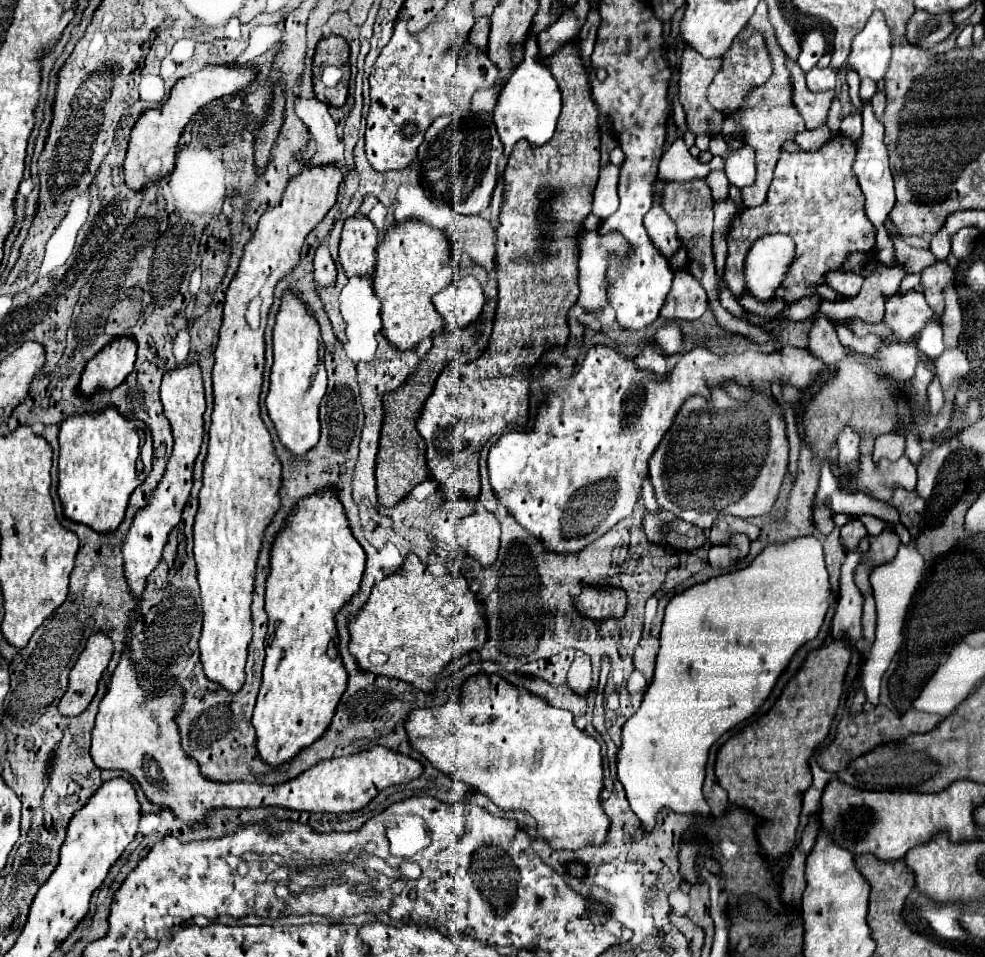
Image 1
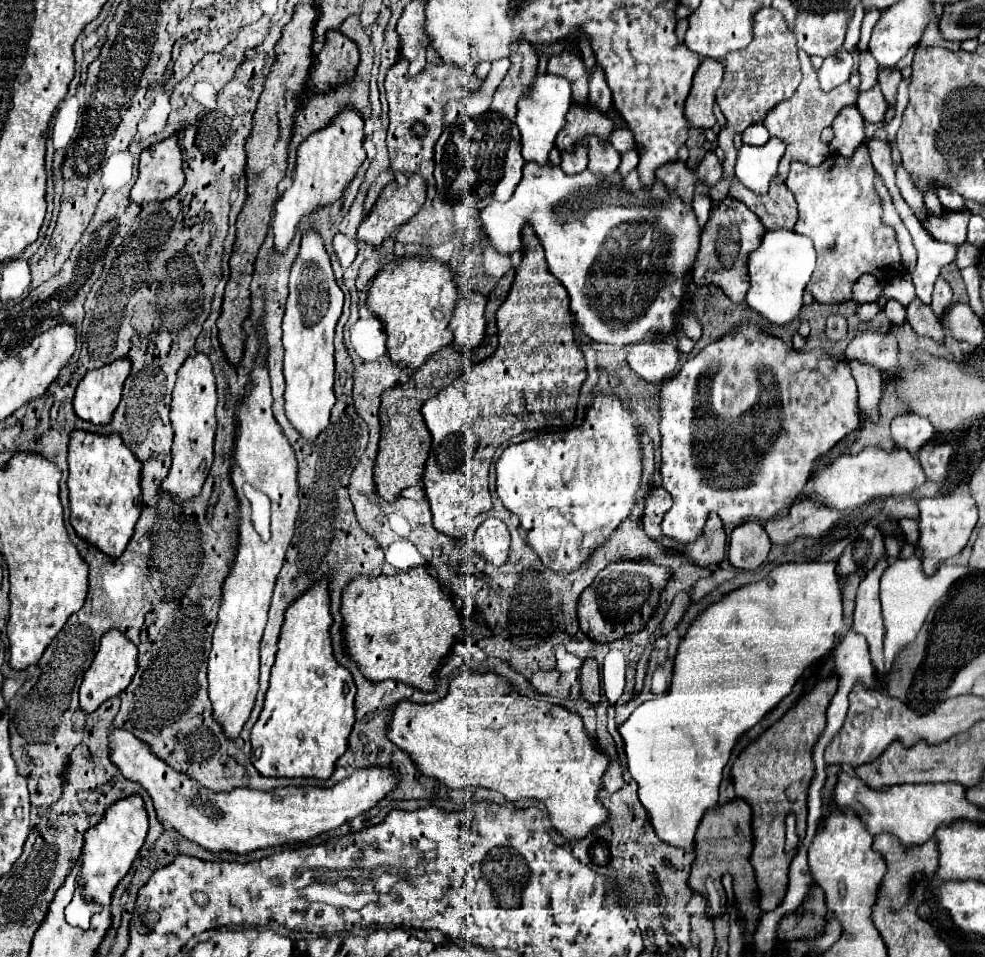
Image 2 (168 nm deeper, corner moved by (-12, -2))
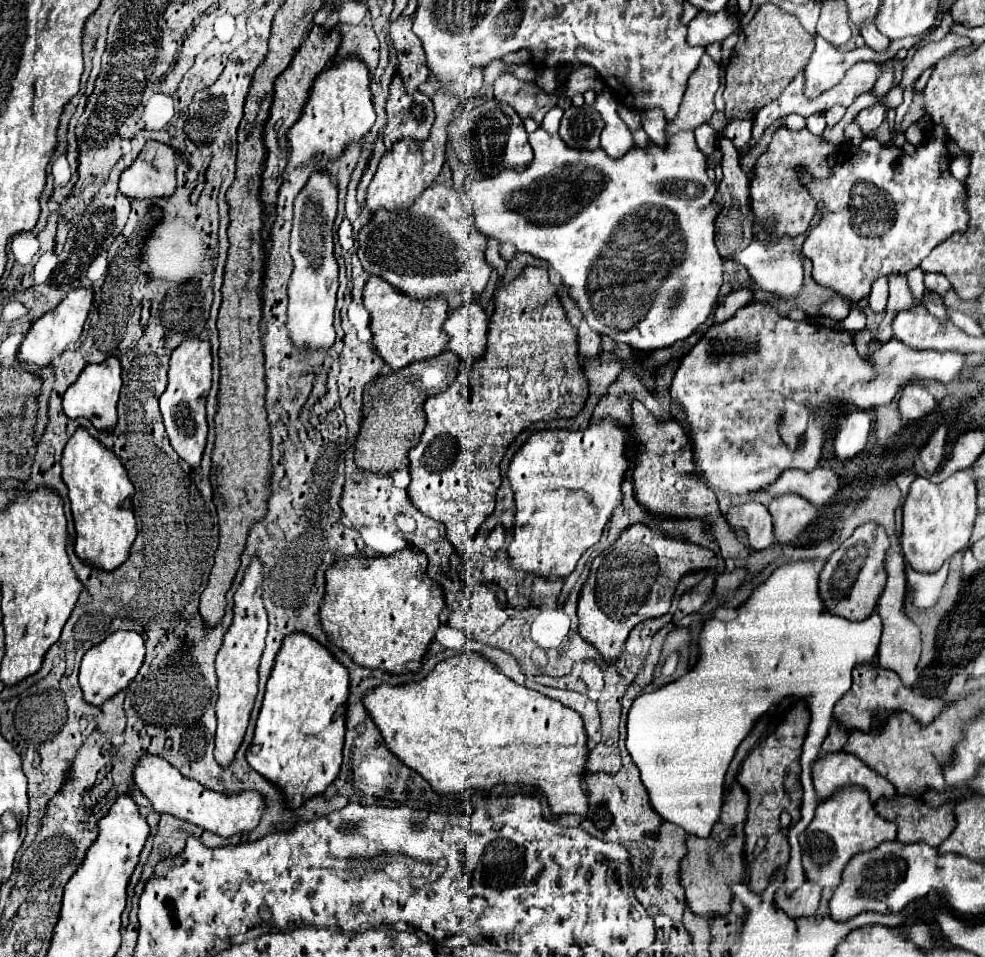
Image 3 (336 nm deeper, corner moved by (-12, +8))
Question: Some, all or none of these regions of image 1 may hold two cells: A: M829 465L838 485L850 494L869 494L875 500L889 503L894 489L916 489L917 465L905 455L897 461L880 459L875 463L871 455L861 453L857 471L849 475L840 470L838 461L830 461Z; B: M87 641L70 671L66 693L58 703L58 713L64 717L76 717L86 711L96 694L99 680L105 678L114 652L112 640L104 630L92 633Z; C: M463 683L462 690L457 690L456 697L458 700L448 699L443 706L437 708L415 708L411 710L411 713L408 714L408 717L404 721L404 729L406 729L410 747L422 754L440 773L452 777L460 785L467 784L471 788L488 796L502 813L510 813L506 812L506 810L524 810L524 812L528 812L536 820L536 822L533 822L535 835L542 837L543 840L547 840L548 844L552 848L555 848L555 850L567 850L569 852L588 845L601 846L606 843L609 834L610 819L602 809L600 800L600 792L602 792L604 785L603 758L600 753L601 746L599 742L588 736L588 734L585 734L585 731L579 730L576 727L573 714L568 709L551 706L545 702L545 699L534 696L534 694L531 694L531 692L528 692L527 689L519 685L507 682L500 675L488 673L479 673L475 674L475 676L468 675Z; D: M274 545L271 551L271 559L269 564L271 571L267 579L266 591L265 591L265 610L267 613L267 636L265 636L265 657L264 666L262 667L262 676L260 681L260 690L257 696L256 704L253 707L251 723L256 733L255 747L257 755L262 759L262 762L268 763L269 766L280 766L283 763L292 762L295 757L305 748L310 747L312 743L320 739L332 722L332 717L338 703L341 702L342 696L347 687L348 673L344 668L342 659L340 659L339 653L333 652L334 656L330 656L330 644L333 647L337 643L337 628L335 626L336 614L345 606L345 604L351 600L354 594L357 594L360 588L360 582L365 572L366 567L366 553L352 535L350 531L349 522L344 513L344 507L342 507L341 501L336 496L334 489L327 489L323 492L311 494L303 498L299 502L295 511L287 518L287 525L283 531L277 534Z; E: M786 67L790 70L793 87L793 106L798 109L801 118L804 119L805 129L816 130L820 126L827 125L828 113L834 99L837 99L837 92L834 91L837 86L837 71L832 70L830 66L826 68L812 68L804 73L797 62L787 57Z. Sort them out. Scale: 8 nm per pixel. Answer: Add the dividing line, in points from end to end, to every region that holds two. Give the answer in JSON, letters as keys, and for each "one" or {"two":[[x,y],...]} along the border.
{"A":"one","B":"one","C":"one","D":"one","E":{"two":[[805,73],[805,83],[813,92],[833,89]]}}

